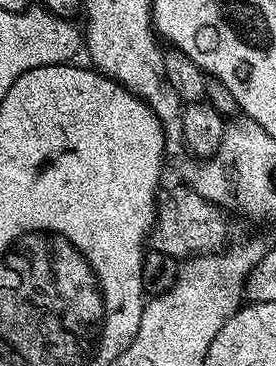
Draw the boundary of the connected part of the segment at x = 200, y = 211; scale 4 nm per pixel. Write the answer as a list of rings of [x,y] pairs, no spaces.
[[[180,184],[166,188],[159,192],[155,202],[155,225],[148,239],[149,246],[157,253],[172,256],[177,261],[184,261],[191,257],[208,253],[217,253],[227,248],[226,236],[230,233],[230,225],[226,222],[227,214],[218,205],[211,204],[189,186]]]

